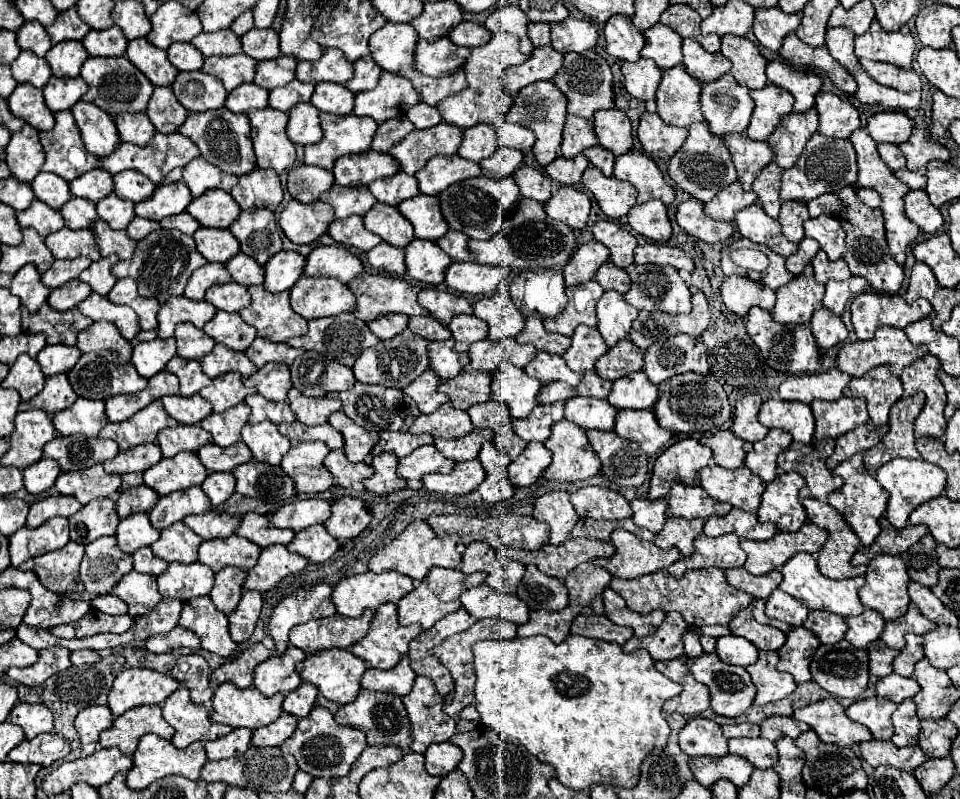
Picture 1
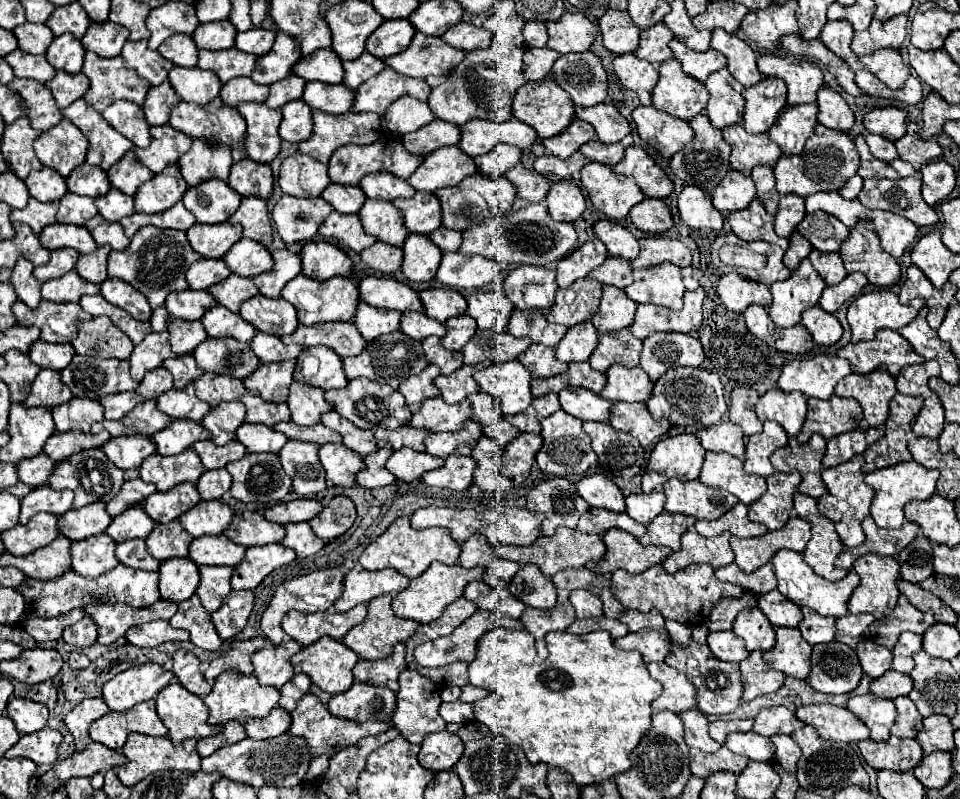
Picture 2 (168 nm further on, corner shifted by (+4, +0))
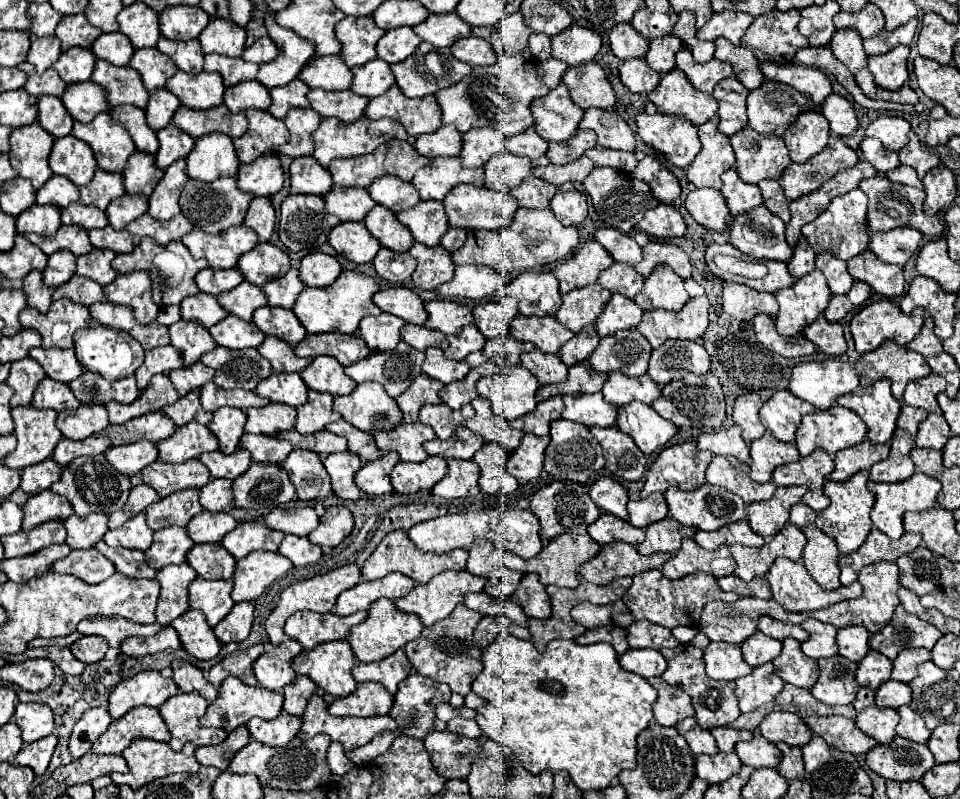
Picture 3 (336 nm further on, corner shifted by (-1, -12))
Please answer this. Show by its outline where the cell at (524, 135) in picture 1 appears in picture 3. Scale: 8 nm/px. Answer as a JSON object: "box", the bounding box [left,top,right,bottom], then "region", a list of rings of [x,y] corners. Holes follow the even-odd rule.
{"box":[505,128,549,162],"region":[[[527,128],[525,132],[521,134],[515,134],[511,138],[505,140],[505,148],[511,152],[511,154],[519,154],[519,156],[529,156],[533,162],[537,162],[539,158],[545,156],[549,144],[547,140],[543,140],[535,128]]]}

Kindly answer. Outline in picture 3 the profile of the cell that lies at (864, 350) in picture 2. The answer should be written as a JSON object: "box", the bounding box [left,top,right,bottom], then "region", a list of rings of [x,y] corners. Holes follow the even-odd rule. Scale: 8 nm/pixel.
{"box":[855,342,931,400],"region":[[[883,342],[877,350],[863,354],[855,368],[861,378],[861,386],[869,386],[877,380],[891,380],[893,396],[897,400],[903,398],[903,390],[911,380],[919,380],[931,374],[929,364],[921,354],[909,352],[903,346]]]}

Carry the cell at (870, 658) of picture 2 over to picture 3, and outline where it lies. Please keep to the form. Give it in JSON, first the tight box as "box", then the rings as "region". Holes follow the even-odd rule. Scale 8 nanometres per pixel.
{"box":[855,650,891,690],"region":[[[871,650],[861,662],[857,662],[855,680],[859,686],[877,690],[883,682],[889,680],[889,674],[891,674],[891,660]]]}

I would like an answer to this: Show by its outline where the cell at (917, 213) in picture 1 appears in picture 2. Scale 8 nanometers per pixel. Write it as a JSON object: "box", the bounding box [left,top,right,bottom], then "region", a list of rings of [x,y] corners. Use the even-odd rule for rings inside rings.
{"box":[858,178,938,226],"region":[[[868,178],[864,180],[858,200],[866,208],[880,208],[906,216],[916,226],[934,226],[938,214],[922,200],[920,186],[922,184],[916,178],[902,178],[900,182]]]}

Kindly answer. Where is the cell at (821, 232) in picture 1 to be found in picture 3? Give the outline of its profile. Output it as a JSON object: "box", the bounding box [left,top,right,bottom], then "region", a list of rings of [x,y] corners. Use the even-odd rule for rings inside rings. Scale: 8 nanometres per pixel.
{"box":[803,188,869,260],"region":[[[855,188],[843,196],[835,196],[827,210],[819,214],[813,222],[805,224],[803,236],[809,240],[809,246],[815,250],[815,254],[831,254],[841,260],[851,260],[853,256],[865,252],[869,248],[869,230],[867,230],[867,196]]]}

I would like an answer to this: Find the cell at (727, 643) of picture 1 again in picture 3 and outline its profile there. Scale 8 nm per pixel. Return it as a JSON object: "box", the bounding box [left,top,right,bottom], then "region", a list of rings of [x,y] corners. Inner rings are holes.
{"box":[703,642,751,680],"region":[[[709,642],[703,648],[703,662],[707,664],[707,674],[713,680],[737,680],[751,672],[741,656],[739,644]]]}

